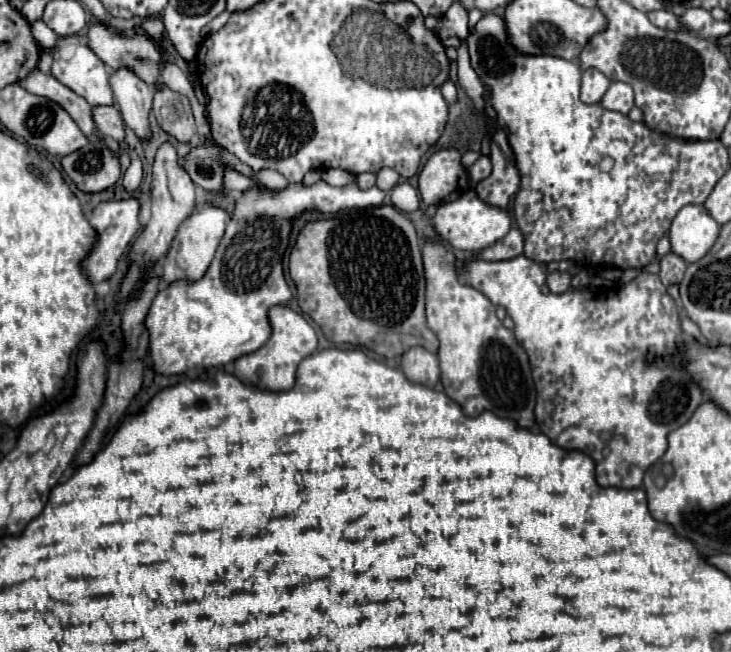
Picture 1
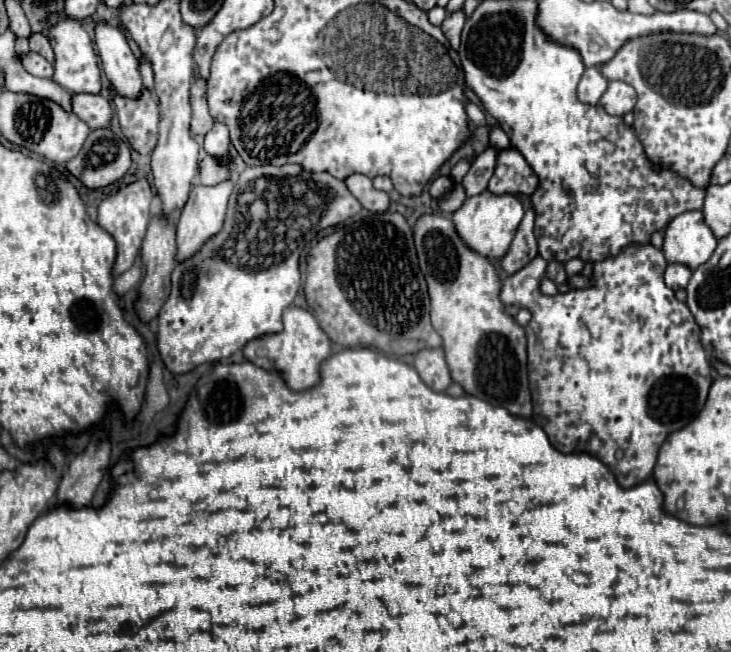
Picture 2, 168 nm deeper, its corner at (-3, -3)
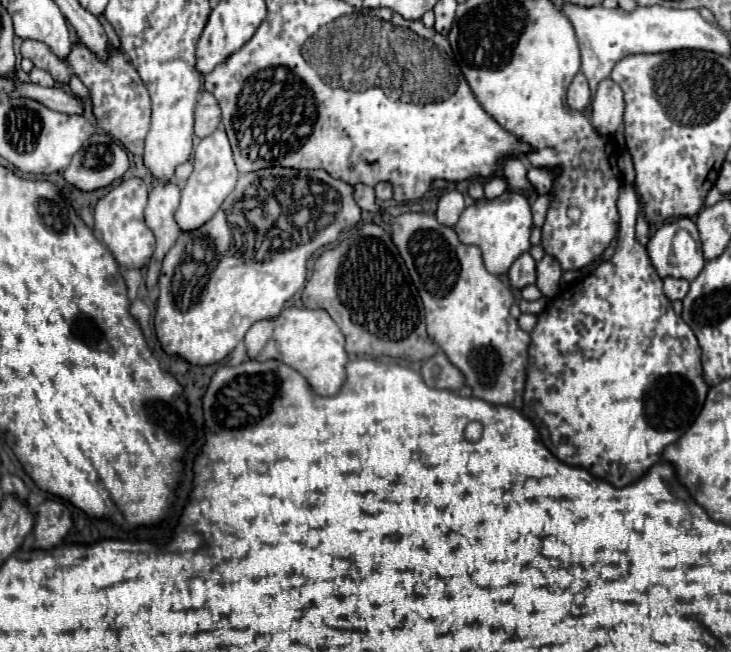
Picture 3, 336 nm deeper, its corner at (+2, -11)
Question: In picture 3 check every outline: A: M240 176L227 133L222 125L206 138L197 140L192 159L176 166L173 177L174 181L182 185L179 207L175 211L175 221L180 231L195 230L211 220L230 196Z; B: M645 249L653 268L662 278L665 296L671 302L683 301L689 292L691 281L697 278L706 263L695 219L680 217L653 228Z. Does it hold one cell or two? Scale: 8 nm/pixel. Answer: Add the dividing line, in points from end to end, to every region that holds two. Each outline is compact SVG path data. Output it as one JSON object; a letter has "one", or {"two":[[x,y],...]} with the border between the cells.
{"A":{"two":[[191,160],[192,169],[182,185]]},"B":{"two":[[662,279],[667,276],[680,277],[686,279],[689,283]]}}

